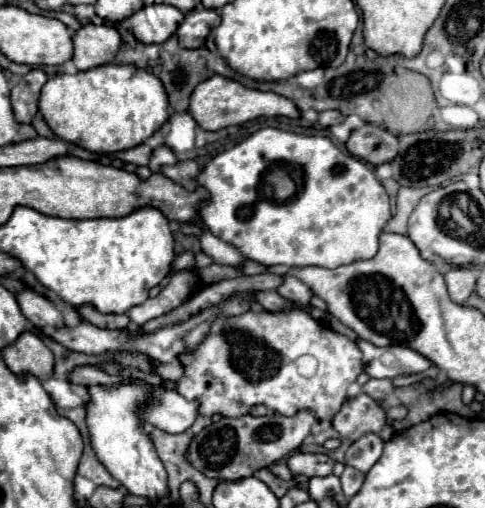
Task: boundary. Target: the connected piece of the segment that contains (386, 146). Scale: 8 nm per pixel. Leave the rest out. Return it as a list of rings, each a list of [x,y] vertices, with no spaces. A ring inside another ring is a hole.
[[[365,123],[363,127],[351,131],[347,149],[351,155],[377,167],[381,163],[391,161],[399,153],[399,141],[385,127]]]

